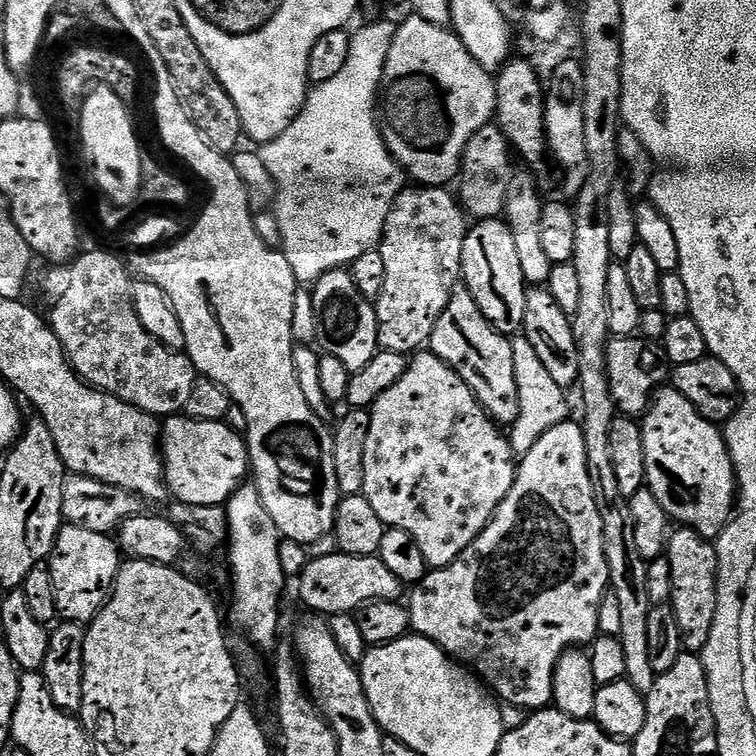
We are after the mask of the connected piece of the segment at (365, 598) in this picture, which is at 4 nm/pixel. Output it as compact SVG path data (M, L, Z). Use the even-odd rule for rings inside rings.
M337 551L326 557L309 559L304 573L298 578L300 584L300 596L308 608L313 608L313 613L328 614L324 612L340 612L336 614L355 613L363 604L371 604L374 600L395 600L399 601L402 585L390 570L381 562L379 555L375 556L351 556L345 552Z

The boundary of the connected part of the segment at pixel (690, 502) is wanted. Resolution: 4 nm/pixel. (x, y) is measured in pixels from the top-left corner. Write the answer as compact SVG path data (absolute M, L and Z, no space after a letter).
M665 386L656 393L642 417L642 431L647 488L677 525L692 528L704 539L715 541L724 533L738 504L736 467L732 464L732 455L728 453L723 431L711 420L698 414L696 407L677 388L671 386Z

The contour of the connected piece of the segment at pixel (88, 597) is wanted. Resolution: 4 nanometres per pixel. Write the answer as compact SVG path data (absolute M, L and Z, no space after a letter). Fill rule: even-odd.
M65 523L52 548L52 555L46 561L54 578L56 605L60 616L68 622L95 620L112 597L112 585L120 573L121 563L122 553L117 541L109 533L86 530L82 526Z

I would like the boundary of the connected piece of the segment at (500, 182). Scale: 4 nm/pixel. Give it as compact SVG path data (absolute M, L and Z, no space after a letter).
M495 123L478 130L478 134L474 134L468 143L458 177L458 200L473 221L495 220L505 215L510 182L514 175L512 152L513 145L509 144L506 134Z

